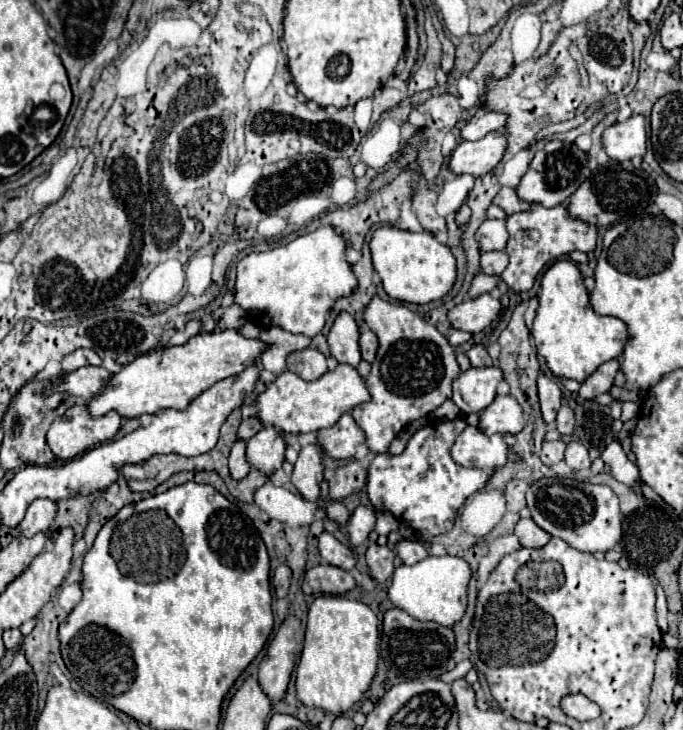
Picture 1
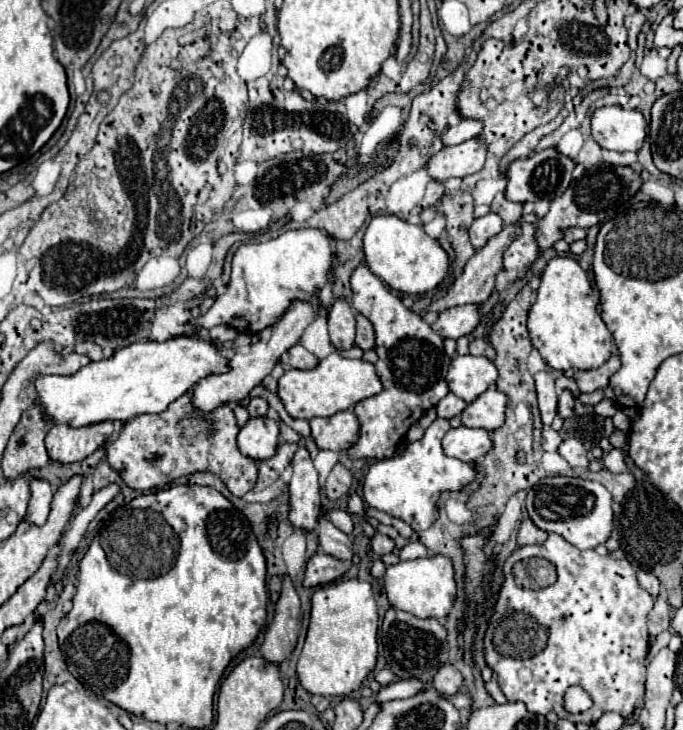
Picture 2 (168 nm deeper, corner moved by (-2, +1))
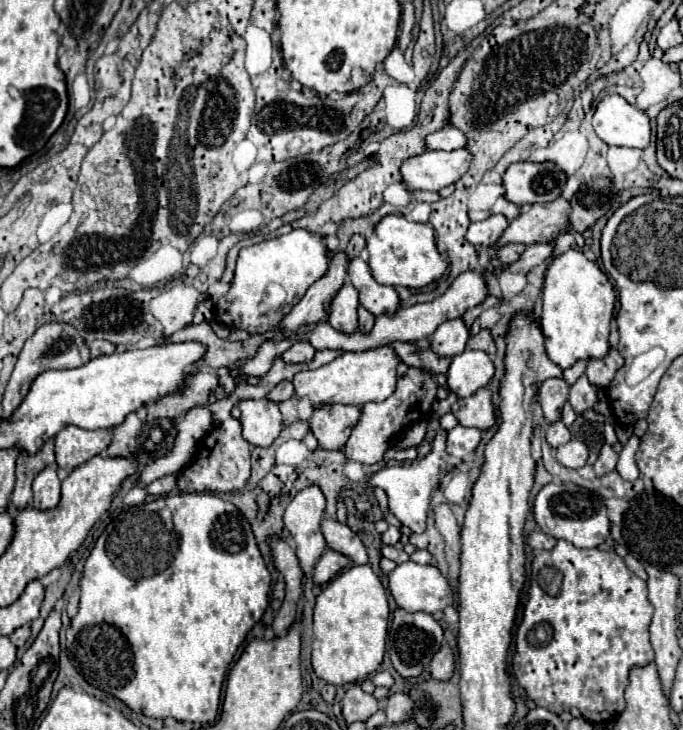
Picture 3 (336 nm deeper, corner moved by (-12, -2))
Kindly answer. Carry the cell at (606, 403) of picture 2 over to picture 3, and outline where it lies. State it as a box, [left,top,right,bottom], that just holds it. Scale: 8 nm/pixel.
[570,374,596,414]

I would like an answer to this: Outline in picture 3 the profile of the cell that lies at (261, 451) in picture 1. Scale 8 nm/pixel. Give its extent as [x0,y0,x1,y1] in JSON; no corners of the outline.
[240,398,282,446]

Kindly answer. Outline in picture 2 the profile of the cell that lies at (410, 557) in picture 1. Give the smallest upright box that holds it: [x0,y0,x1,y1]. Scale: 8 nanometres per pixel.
[400,541,428,561]

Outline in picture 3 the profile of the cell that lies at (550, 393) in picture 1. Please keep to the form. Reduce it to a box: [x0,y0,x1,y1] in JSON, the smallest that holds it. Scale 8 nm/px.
[538,378,568,424]

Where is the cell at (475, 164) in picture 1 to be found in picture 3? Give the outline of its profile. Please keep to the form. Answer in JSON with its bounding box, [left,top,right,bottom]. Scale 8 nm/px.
[400,150,468,190]

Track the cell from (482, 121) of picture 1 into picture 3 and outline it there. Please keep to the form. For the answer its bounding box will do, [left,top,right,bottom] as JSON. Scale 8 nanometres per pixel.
[426,124,466,150]

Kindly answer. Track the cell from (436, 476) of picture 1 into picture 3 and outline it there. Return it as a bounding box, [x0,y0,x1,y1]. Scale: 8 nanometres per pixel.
[368,430,448,532]

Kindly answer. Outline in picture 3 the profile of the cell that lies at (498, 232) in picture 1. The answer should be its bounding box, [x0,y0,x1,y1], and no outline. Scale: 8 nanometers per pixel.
[466,214,508,246]

